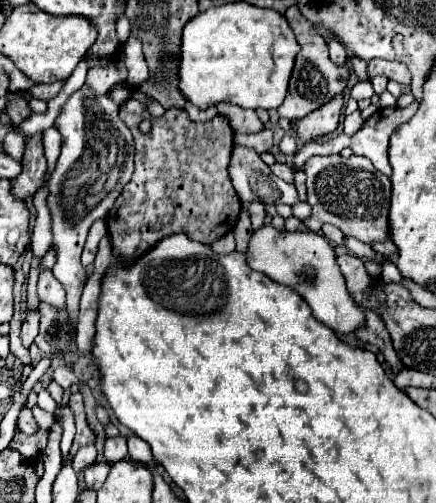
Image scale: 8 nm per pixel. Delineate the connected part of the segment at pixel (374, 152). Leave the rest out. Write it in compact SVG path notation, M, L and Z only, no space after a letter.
M413 101L409 107L389 107L379 109L375 115L371 115L363 127L349 139L349 147L355 155L371 159L375 169L379 169L383 175L391 175L391 165L387 159L389 149L389 137L395 131L397 125L409 121L413 113L417 111L419 101Z

